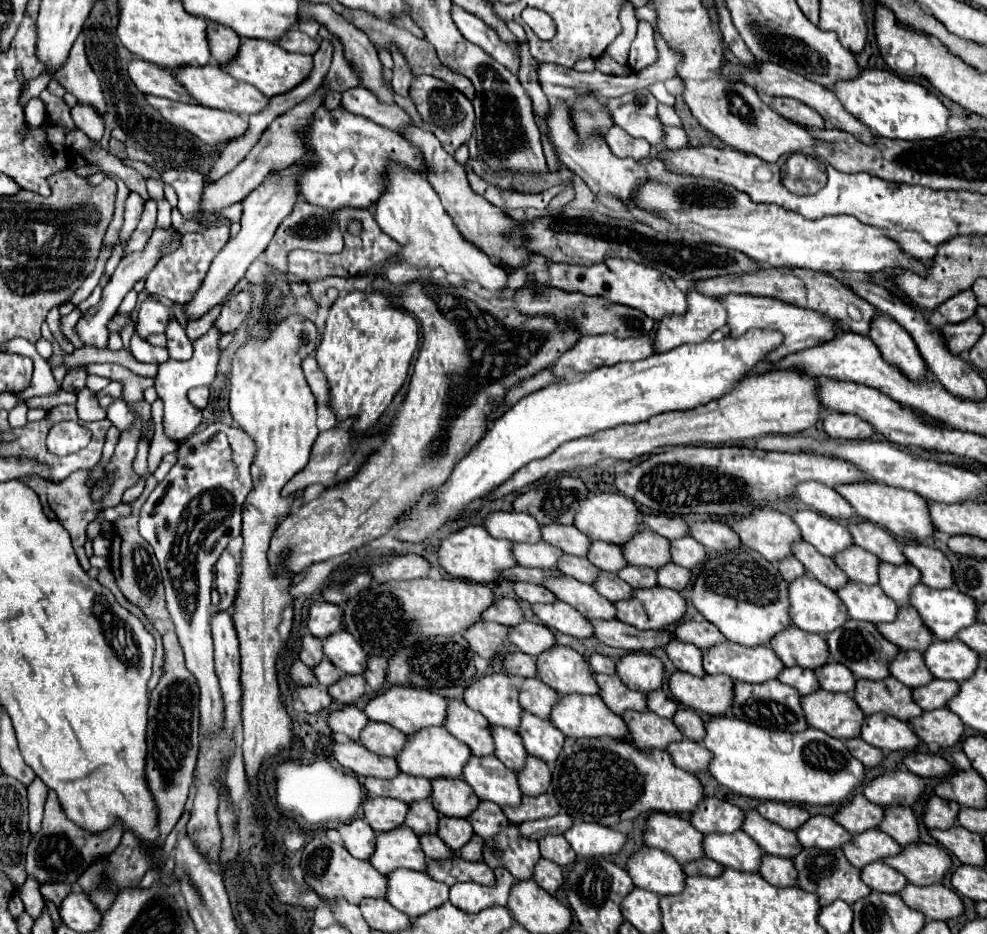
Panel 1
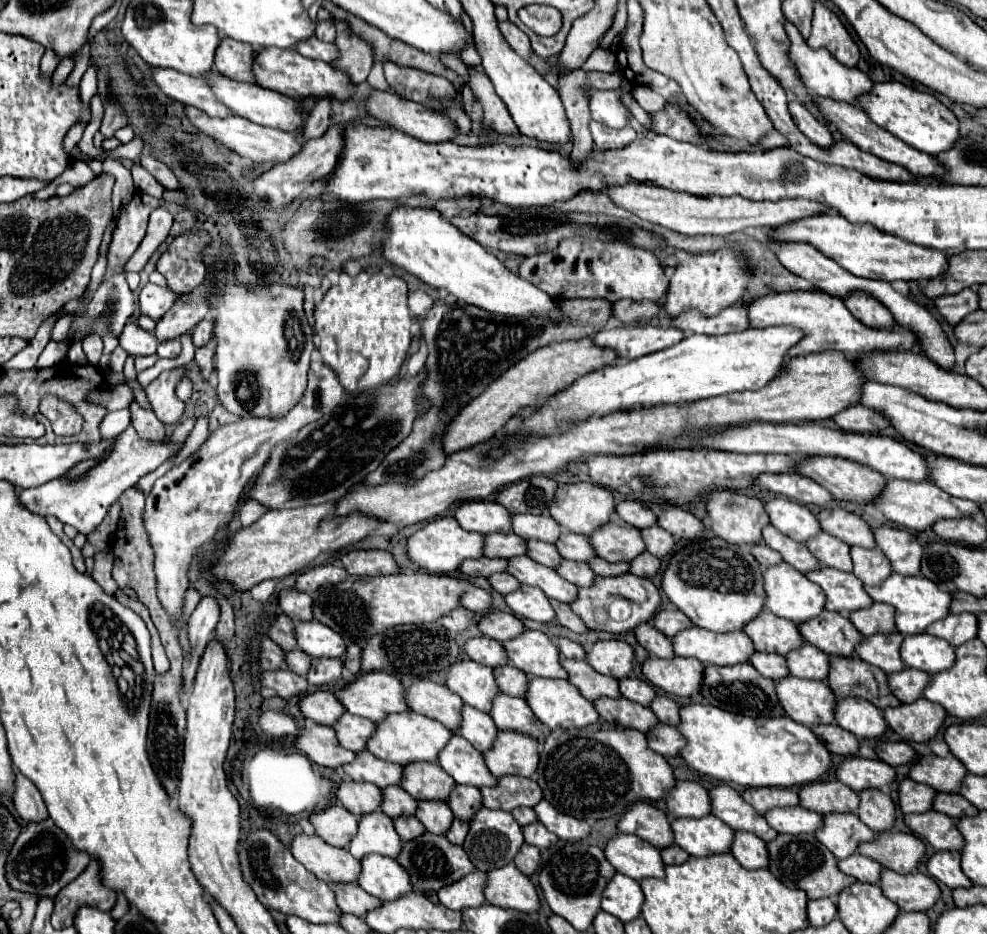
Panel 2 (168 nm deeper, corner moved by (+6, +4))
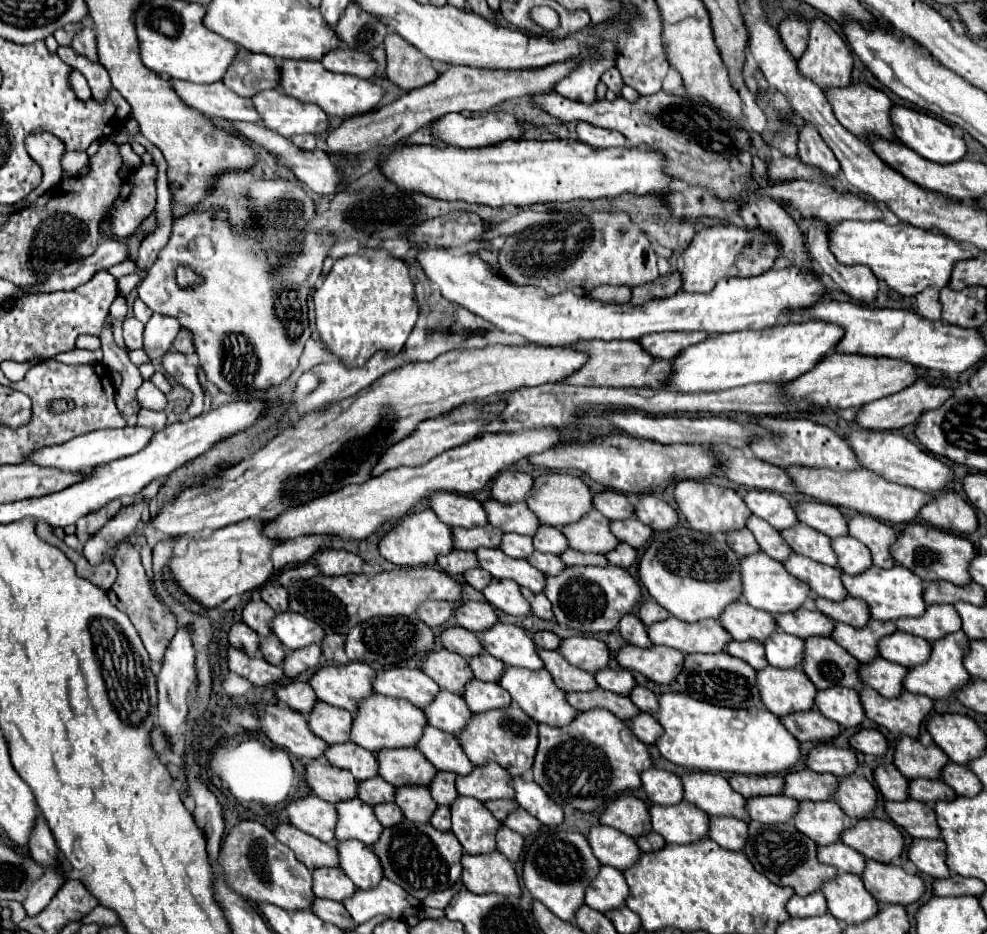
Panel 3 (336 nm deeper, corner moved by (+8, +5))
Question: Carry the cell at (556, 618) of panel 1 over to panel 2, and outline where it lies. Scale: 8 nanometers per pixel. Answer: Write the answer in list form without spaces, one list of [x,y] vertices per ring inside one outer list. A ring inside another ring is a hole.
[[[520,585],[514,593],[504,595],[504,601],[516,617],[524,617],[540,623],[548,623],[554,619],[554,609],[550,607],[548,597],[538,587]]]

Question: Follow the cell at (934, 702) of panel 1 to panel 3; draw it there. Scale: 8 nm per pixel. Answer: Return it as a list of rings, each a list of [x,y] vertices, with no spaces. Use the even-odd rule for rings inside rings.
[[[884,658],[862,664],[860,676],[862,680],[880,692],[884,698],[896,698],[904,692],[904,678],[908,674],[908,668],[900,664],[892,664]]]

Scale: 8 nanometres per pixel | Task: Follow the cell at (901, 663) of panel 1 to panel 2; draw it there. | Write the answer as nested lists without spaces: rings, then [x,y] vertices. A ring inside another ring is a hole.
[[[890,633],[890,635],[868,635],[862,639],[862,645],[858,645],[856,655],[870,663],[880,667],[884,673],[894,673],[904,669],[904,663],[900,659],[900,645],[902,645],[902,633]]]

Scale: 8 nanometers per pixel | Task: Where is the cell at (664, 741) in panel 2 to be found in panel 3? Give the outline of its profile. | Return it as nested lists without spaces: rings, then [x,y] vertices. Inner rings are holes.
[[[638,714],[632,718],[632,722],[626,722],[630,730],[644,742],[644,744],[656,744],[656,740],[662,736],[664,728],[656,722],[654,716],[650,714]]]

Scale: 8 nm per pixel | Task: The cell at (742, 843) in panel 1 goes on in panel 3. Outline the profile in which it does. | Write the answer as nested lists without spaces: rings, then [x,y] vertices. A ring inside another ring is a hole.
[[[682,802],[674,806],[650,806],[652,828],[664,836],[668,844],[694,844],[708,838],[710,816],[700,808]]]

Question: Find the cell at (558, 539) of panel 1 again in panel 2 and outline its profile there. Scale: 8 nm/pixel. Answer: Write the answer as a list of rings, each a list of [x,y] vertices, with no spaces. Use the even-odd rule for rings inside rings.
[[[512,515],[512,533],[516,533],[522,539],[556,543],[560,531],[560,525],[552,521],[550,515]]]

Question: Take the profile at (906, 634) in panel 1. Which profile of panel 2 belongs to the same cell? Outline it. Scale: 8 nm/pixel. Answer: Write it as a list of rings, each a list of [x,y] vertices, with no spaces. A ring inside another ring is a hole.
[[[872,603],[868,609],[850,613],[850,621],[862,635],[894,633],[894,609],[890,609],[890,605]]]

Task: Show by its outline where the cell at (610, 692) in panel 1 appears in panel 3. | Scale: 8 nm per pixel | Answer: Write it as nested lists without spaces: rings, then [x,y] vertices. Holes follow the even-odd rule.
[[[538,650],[538,652],[546,664],[546,670],[552,674],[556,684],[564,692],[586,692],[598,688],[594,674],[568,664],[568,660],[564,660],[560,652],[550,652],[550,650]]]

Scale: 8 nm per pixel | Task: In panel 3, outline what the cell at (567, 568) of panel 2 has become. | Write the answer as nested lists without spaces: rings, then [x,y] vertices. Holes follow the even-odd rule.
[[[536,552],[536,556],[532,556],[532,560],[528,560],[528,562],[532,566],[536,566],[538,570],[542,570],[544,574],[548,574],[548,576],[558,576],[560,572],[566,570],[566,564],[556,554],[540,554],[540,552]]]

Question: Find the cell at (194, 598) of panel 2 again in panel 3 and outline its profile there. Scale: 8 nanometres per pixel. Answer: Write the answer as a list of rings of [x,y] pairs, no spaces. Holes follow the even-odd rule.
[[[128,542],[118,544],[116,554],[114,554],[114,566],[118,568],[118,578],[112,584],[112,588],[108,590],[108,596],[110,596],[112,604],[118,610],[122,610],[122,612],[126,612],[130,616],[130,620],[136,626],[136,630],[138,630],[138,634],[140,634],[152,662],[162,662],[164,650],[168,648],[172,636],[178,630],[176,614],[166,604],[162,604],[158,598],[154,598],[150,594],[150,586],[148,586],[148,580],[146,580],[142,562],[140,562],[140,554],[132,544],[128,544]]]

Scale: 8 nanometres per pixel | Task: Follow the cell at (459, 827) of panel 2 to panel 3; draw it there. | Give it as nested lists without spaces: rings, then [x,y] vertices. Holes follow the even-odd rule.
[[[438,806],[438,808],[436,808],[436,812],[432,814],[430,824],[432,824],[432,826],[436,826],[440,832],[450,832],[450,830],[452,830],[452,822],[450,822],[450,808]]]

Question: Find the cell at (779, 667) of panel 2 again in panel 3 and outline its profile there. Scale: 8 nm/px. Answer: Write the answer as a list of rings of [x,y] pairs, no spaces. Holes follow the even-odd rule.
[[[732,642],[728,644],[728,654],[748,662],[754,670],[762,670],[768,666],[766,654],[764,654],[764,646],[760,642]]]

